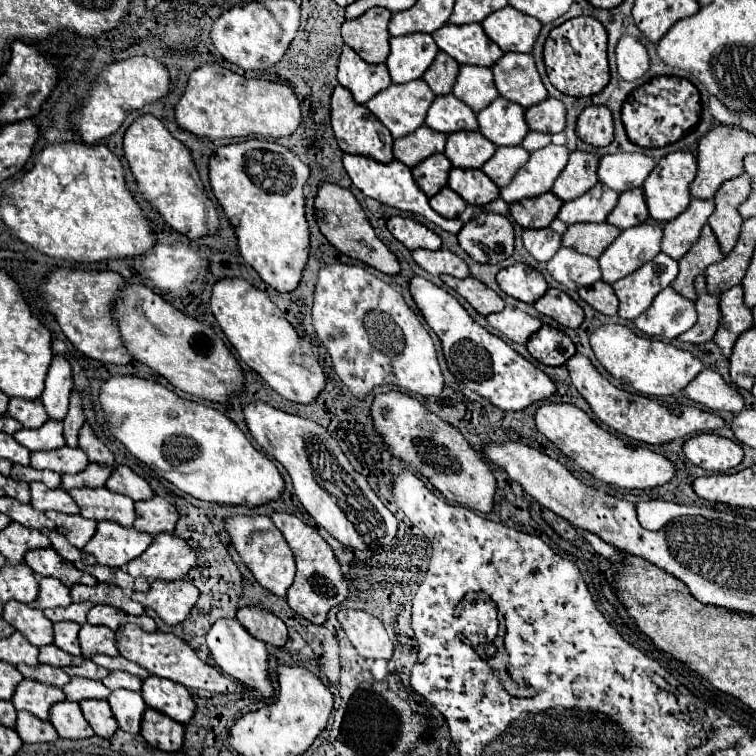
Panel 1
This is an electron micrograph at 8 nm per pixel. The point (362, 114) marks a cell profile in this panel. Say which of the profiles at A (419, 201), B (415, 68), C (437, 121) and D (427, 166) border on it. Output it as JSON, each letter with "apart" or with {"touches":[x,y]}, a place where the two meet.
{"A":{"touches":[368,157]},"B":"apart","C":"apart","D":"apart"}

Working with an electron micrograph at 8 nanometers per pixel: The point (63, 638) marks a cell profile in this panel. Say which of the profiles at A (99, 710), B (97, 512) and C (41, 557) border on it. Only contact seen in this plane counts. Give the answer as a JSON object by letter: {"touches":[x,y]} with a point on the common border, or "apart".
{"A":"apart","B":"apart","C":"apart"}

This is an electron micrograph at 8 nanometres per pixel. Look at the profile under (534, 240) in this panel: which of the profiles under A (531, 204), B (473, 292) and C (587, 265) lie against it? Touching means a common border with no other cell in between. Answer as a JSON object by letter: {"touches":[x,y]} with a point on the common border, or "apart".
{"A":{"touches":[536,228]},"B":"apart","C":{"touches":[553,255]}}

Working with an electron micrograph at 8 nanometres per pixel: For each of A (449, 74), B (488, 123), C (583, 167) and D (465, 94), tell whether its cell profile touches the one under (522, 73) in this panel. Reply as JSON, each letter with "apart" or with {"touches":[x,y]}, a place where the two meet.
{"A":"apart","B":{"touches":[512,101]},"C":"apart","D":{"touches":[494,82]}}

